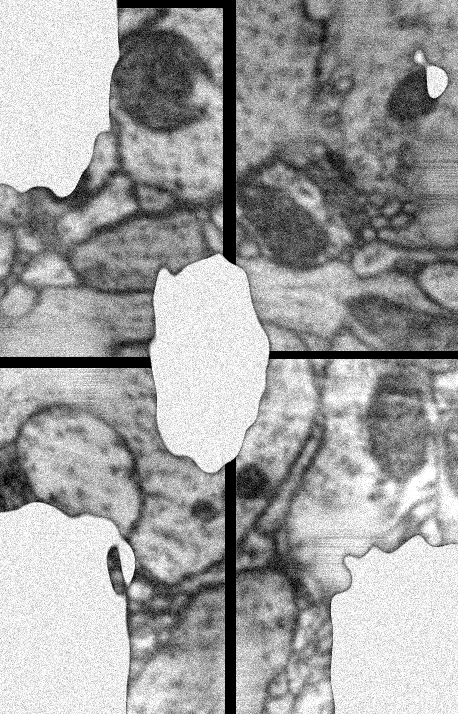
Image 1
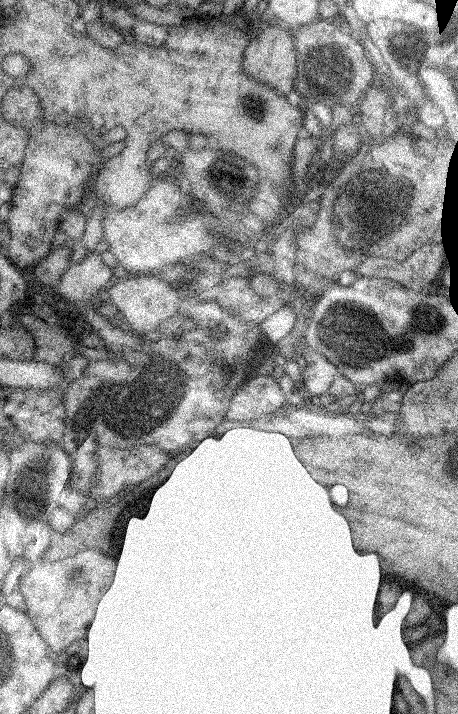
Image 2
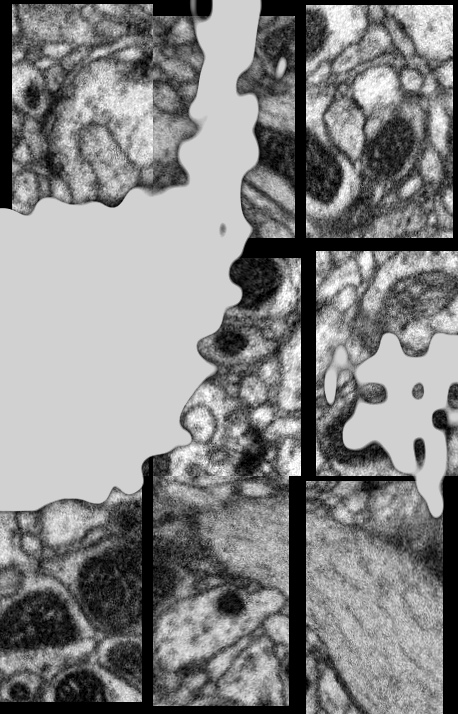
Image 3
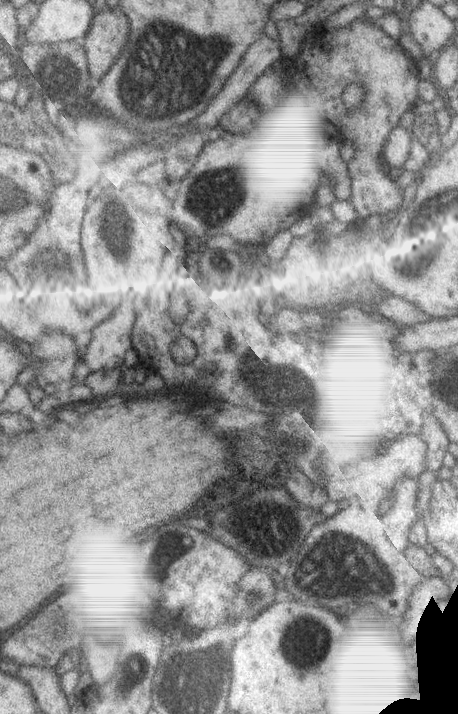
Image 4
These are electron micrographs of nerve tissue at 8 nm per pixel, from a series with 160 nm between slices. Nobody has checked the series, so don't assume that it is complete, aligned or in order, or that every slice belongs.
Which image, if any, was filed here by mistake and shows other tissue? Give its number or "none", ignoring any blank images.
1

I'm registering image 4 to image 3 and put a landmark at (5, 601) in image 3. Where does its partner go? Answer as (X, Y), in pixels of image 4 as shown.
(383, 548)

